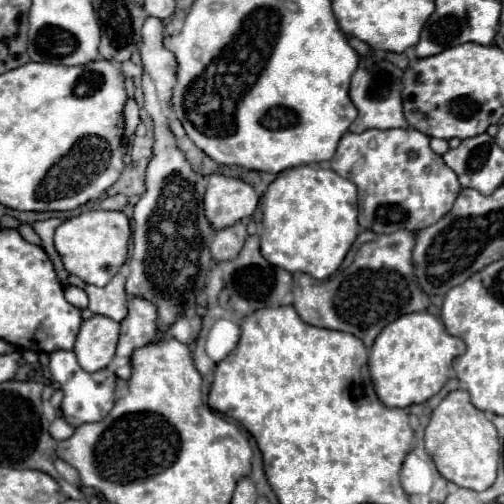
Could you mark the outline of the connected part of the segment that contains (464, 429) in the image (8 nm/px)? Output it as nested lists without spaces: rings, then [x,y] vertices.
[[[465,390],[449,392],[433,410],[425,428],[425,450],[433,458],[439,474],[461,488],[487,490],[495,482],[499,462],[497,430],[491,418],[471,404]]]

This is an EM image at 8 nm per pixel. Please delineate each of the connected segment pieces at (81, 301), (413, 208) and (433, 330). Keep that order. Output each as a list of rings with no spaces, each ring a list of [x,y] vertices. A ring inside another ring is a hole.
[[[67,286],[65,288],[65,298],[73,304],[73,306],[77,306],[77,308],[87,308],[87,294],[85,294],[85,290],[81,290],[81,288],[77,288],[77,286]]]
[[[415,128],[365,130],[361,134],[347,132],[339,140],[335,156],[331,158],[331,170],[335,170],[339,176],[351,180],[357,186],[359,224],[361,224],[361,228],[373,230],[377,234],[393,234],[397,230],[417,232],[421,228],[427,228],[451,210],[457,194],[461,192],[457,174],[443,162],[441,156],[437,156],[431,150],[429,136],[425,136],[423,132],[419,132]]]
[[[413,312],[387,324],[369,352],[369,374],[377,398],[385,406],[407,408],[435,396],[449,378],[451,362],[463,354],[465,342],[451,336],[439,318],[429,312]]]

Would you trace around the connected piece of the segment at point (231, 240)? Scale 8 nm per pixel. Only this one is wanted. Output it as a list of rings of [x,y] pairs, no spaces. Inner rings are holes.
[[[237,222],[225,230],[215,232],[211,242],[211,256],[215,262],[227,262],[227,258],[235,258],[247,240],[247,228],[243,222]]]

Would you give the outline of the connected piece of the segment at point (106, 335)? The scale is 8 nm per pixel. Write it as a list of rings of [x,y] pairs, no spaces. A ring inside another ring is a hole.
[[[93,314],[89,320],[81,324],[75,342],[75,354],[83,370],[97,372],[107,368],[115,356],[115,346],[119,340],[119,322],[111,322],[111,318]]]

